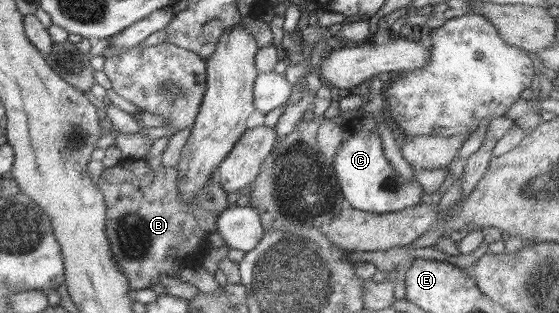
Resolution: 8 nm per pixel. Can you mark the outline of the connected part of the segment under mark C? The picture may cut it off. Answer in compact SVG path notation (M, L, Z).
M359 131L349 139L344 139L332 155L330 163L345 204L353 209L372 214L399 211L417 205L423 194L416 181L409 182L401 178L385 160L380 139L374 131Z

